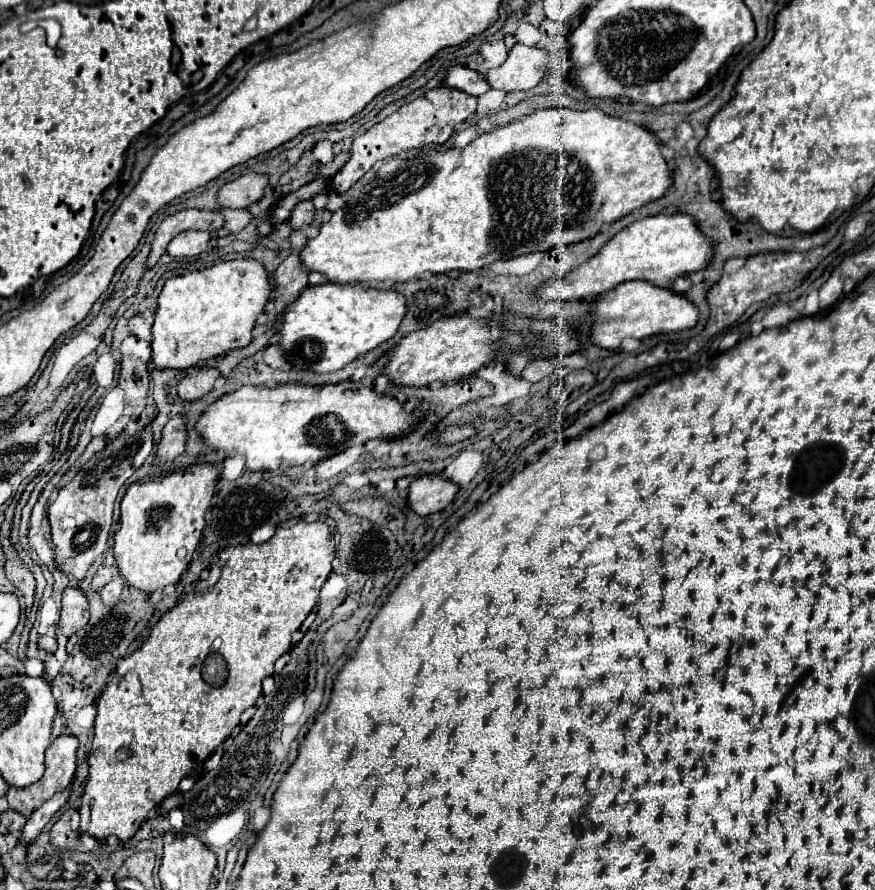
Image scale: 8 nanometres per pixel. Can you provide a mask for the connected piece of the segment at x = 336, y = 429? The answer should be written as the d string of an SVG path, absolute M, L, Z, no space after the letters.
M343 380L343 382L337 382L337 384L315 384L315 386L303 384L303 382L297 382L297 384L275 384L275 386L243 386L243 388L235 390L235 392L231 392L231 394L225 394L225 396L219 398L215 404L211 404L211 406L203 412L203 416L199 418L199 422L197 422L197 432L199 432L199 436L201 436L209 446L225 450L227 456L245 454L245 458L247 458L247 468L251 468L251 470L281 470L281 472L285 472L285 470L295 468L295 466L305 466L305 464L311 466L311 464L317 464L319 460L325 460L325 458L329 458L329 456L335 456L335 454L347 450L349 446L359 446L359 444L365 444L365 442L373 440L373 438L383 438L383 440L385 440L385 438L395 438L395 436L407 434L409 430L413 430L417 414L419 414L417 410L413 410L413 412L405 410L405 404L399 402L397 398L375 392L373 384L367 386L367 384L363 384L363 382L353 382L353 380Z

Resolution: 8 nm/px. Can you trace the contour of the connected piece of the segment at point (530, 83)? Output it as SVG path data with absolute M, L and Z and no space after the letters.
M515 44L505 64L489 70L485 76L491 88L499 88L505 92L531 90L537 84L541 84L549 68L551 68L551 54L547 50Z

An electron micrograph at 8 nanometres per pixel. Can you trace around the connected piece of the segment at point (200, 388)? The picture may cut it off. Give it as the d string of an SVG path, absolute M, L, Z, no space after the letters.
M195 368L189 370L187 376L181 378L177 392L183 400L199 400L213 390L213 382L217 380L217 368Z

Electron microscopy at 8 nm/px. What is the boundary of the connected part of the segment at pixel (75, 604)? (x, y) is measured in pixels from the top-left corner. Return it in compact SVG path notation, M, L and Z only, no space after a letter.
M71 586L63 592L63 606L61 606L61 620L59 620L59 632L65 638L75 636L85 624L89 622L89 610L87 610L87 598L81 590L73 590Z

